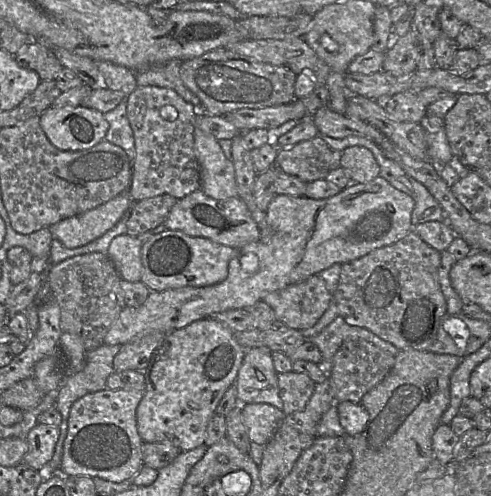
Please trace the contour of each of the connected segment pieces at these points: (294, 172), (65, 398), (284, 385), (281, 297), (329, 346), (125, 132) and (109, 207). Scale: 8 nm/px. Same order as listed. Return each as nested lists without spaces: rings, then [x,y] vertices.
[[[321,137],[280,149],[275,165],[288,175],[310,183],[322,180],[340,166],[341,152],[333,150]]]
[[[106,345],[87,351],[86,365],[80,372],[66,373],[56,400],[56,408],[61,413],[59,438],[52,459],[45,467],[48,473],[60,475],[63,443],[68,431],[68,416],[73,403],[87,393],[97,392],[106,387],[106,381],[115,370],[113,359],[122,345]]]
[[[295,371],[278,374],[278,388],[286,415],[302,410],[309,402],[316,383],[306,374]]]
[[[319,275],[268,293],[263,300],[274,310],[276,319],[290,328],[313,327],[333,299],[324,279]]]
[[[338,315],[319,334],[307,337],[306,340],[315,344],[320,350],[322,355],[321,365],[327,373],[332,367],[336,352],[347,341],[366,340],[394,356],[400,352],[400,349],[396,346],[380,338],[369,329],[348,324],[341,315]]]
[[[126,99],[120,102],[114,109],[109,112],[103,113],[104,118],[109,123],[109,129],[105,136],[105,140],[121,147],[128,155],[129,159],[132,162],[133,169],[133,161],[136,156],[136,149],[134,143],[134,133],[130,126],[130,122],[127,117],[127,102]]]
[[[123,192],[104,204],[81,214],[65,218],[48,227],[67,248],[86,245],[110,230],[132,208],[134,201]]]

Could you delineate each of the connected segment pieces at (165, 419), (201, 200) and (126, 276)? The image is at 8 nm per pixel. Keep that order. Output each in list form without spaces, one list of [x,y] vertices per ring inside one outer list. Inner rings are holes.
[[[204,318],[166,335],[144,370],[144,395],[136,411],[137,429],[143,442],[171,442],[182,452],[204,445],[208,423],[225,391],[235,383],[246,354],[246,350],[236,341],[234,334],[220,321]]]
[[[201,189],[179,199],[163,224],[168,230],[182,231],[188,236],[207,238],[237,249],[261,238],[261,230],[240,197],[217,200],[207,196]]]
[[[129,234],[116,236],[111,241],[108,256],[122,279],[130,282],[141,280],[143,273],[142,245],[143,243],[137,237]]]

